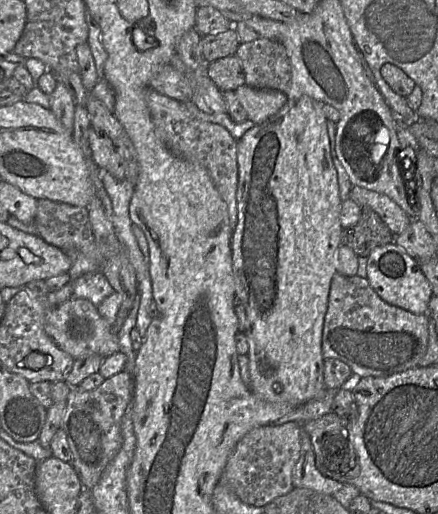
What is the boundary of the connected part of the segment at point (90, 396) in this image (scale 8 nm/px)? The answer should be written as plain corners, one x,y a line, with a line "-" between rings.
123,370
91,391
72,387
67,397
67,406
61,422
72,454
71,464
84,488
93,488
100,480
107,465
113,460
122,445
121,420
131,403
134,377

